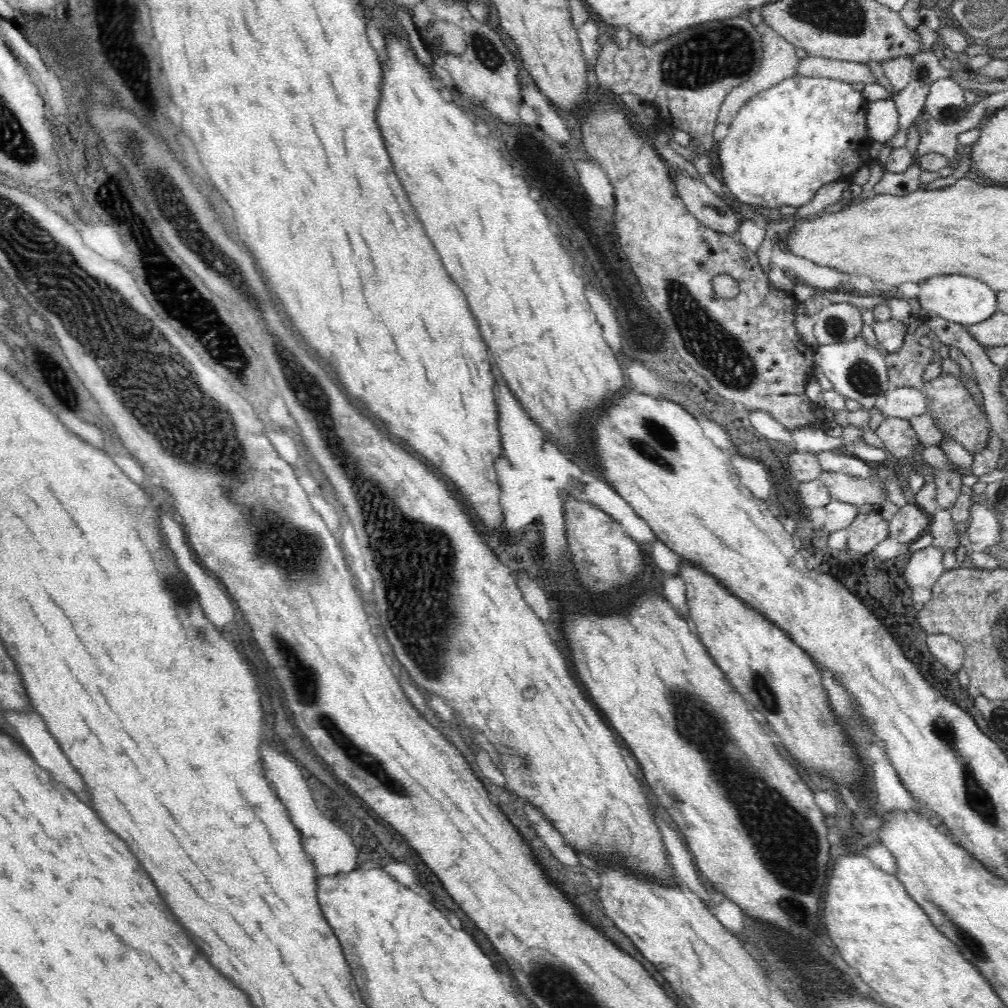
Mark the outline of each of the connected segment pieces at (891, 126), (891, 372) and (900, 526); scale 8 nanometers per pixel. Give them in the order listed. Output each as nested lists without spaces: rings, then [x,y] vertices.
[[[892,98],[869,103],[866,126],[873,142],[888,142],[899,132],[899,112]]]
[[[906,334],[904,344],[894,354],[884,354],[890,387],[919,387],[926,366],[934,363],[933,349],[922,346],[915,334]]]
[[[906,503],[889,521],[889,536],[901,543],[912,543],[928,531],[931,516],[916,504]]]

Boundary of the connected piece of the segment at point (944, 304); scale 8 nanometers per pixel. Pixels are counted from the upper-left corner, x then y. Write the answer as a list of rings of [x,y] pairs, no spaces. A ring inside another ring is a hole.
[[[962,274],[936,275],[919,283],[918,302],[928,312],[936,312],[946,320],[962,325],[973,325],[990,318],[996,308],[996,291],[985,282]]]

